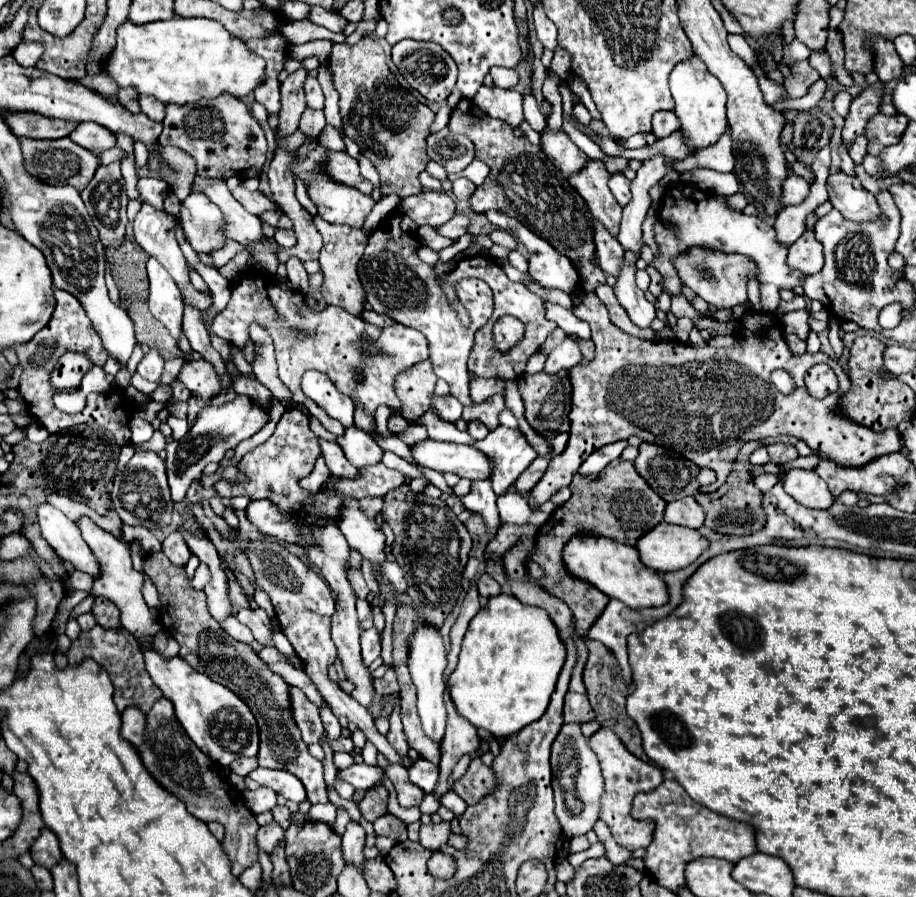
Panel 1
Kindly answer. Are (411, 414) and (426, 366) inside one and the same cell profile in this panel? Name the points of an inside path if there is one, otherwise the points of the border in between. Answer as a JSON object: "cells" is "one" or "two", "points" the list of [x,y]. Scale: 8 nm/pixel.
{"cells":"one","points":[[414,396],[421,373]]}

